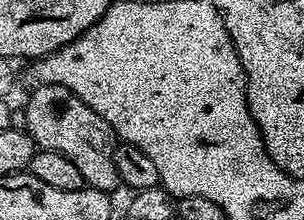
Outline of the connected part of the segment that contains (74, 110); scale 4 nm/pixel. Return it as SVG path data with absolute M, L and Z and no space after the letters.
M37 84L34 89L29 96L29 101L24 101L23 107L26 114L25 131L33 137L38 149L63 154L63 158L67 158L79 169L79 174L83 174L88 187L100 192L112 193L113 187L121 184L121 179L119 170L115 170L115 150L119 141L114 136L111 126L107 122L103 122L103 118L99 118L99 114L95 114L95 110L91 110L91 106L87 106L78 96L71 94L71 90L67 90L67 86Z

